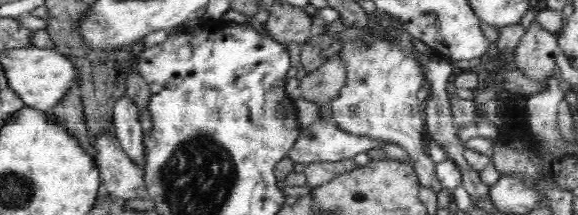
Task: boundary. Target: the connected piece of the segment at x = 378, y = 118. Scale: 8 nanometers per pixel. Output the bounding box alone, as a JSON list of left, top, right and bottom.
[331,18,444,193]

